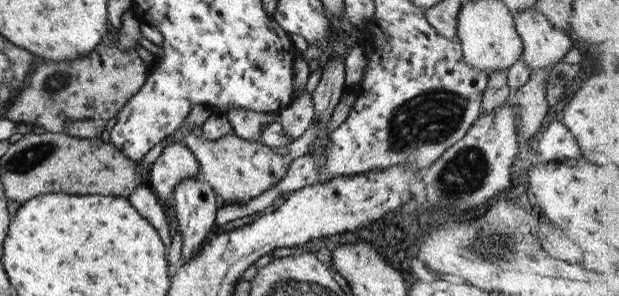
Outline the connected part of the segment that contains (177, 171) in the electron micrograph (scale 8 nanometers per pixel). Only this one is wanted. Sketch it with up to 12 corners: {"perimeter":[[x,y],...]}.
{"perimeter":[[182,143],[164,146],[150,167],[147,186],[170,204],[176,184],[200,177]]}

